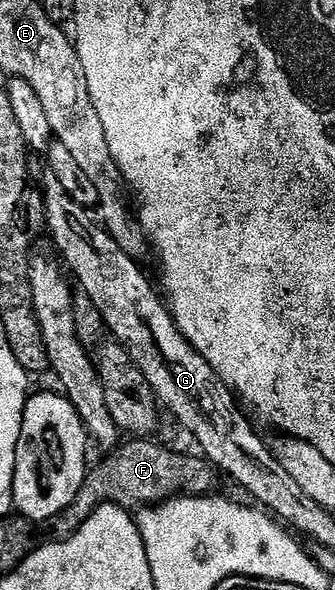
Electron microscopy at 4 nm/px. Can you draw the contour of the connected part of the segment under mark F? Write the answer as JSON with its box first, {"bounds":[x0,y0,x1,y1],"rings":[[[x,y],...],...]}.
{"bounds":[54,437,218,540],"rings":[[[136,437],[128,442],[132,443],[125,442],[113,450],[109,459],[102,460],[97,467],[95,464],[85,475],[82,489],[74,501],[54,520],[57,540],[70,538],[103,503],[117,503],[120,507],[140,509],[145,504],[155,505],[183,494],[207,495],[217,490],[218,472],[199,454],[183,455],[160,443],[152,443],[156,441],[148,437]]]}

